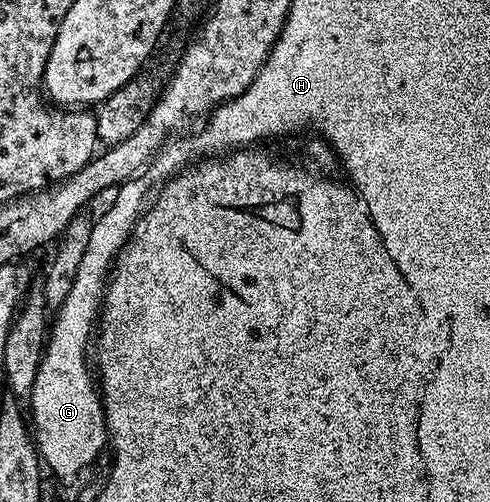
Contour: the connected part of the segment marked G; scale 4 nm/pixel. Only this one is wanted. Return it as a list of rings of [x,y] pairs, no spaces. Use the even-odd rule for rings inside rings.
[[[139,174],[119,184],[113,193],[114,201],[93,221],[88,246],[73,279],[72,290],[53,313],[42,360],[36,370],[28,399],[32,412],[32,434],[41,461],[60,478],[72,478],[80,473],[102,450],[105,451],[108,444],[100,388],[91,361],[90,364],[86,361],[86,347],[89,344],[91,347],[96,332],[102,311],[102,296],[106,292],[110,269],[114,267],[114,257],[122,253],[155,191],[153,178],[146,175]]]

